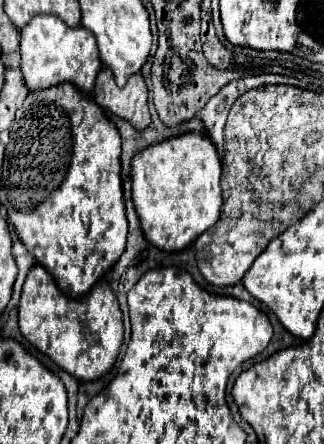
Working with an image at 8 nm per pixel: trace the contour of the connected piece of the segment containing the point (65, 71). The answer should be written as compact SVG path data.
M34 16L20 32L20 54L24 82L30 90L46 90L62 82L72 82L78 90L90 94L102 68L94 34L82 26L70 28L58 16Z

